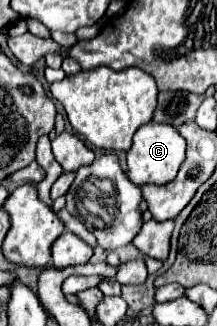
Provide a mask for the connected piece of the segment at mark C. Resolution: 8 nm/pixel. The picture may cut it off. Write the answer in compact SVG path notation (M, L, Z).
M146 123L142 125L136 135L134 135L134 145L128 151L128 179L142 187L148 183L154 185L166 185L174 181L182 161L184 161L184 151L186 151L186 141L184 137L172 127L172 125L160 125L160 123Z

